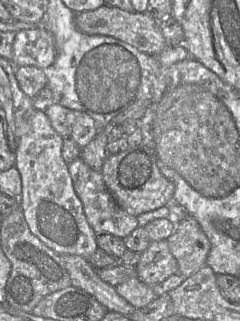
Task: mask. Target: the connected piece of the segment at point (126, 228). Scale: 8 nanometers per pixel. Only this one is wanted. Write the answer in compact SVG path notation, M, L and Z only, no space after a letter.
M80 157L68 164L68 170L74 190L82 202L86 219L96 234L110 233L125 239L139 226L137 216L128 214L117 204L104 183L101 171L92 169Z

